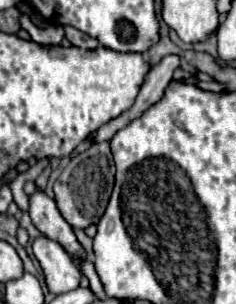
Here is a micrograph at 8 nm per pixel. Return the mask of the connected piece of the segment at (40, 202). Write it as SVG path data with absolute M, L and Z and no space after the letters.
M36 189L30 195L30 209L28 209L32 223L38 227L40 233L52 237L54 241L58 241L60 245L64 245L64 249L74 257L74 259L82 259L86 257L82 245L78 243L76 235L72 229L68 229L68 223L60 217L60 211L56 209L56 203L52 197L48 197L44 191Z

